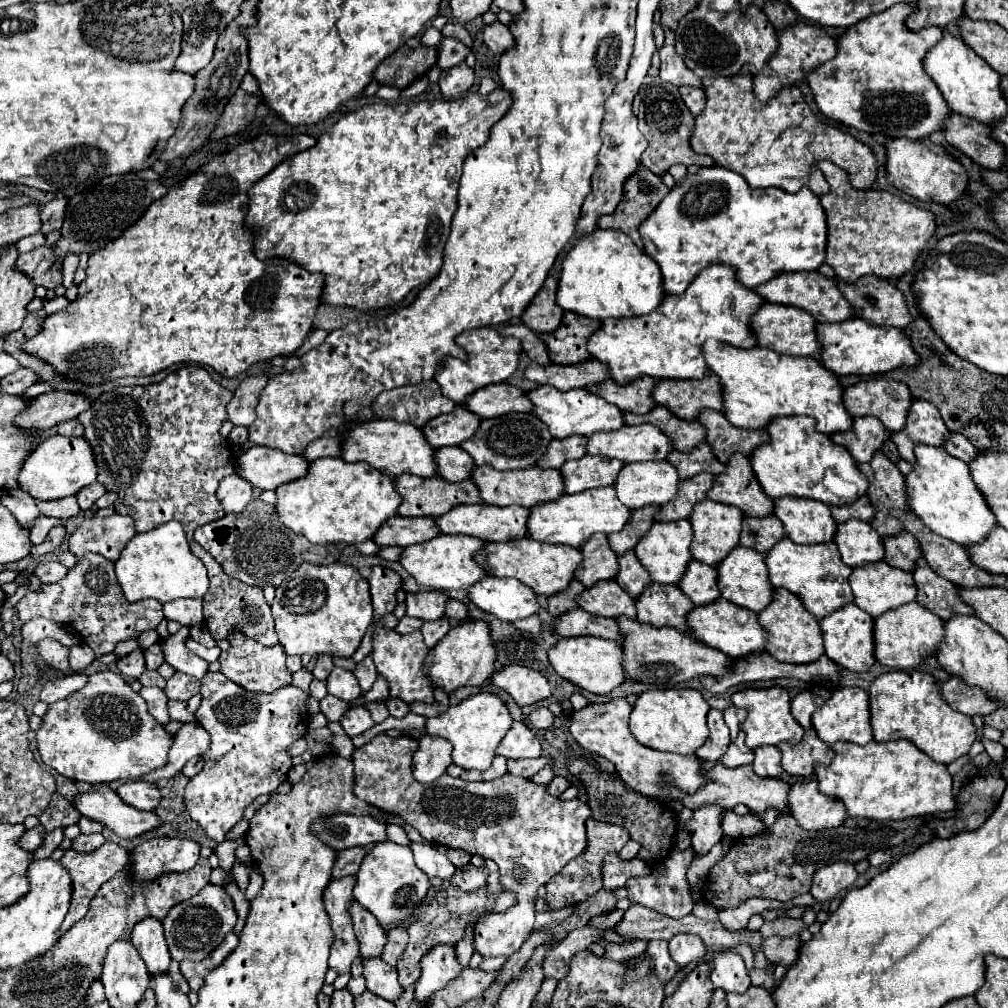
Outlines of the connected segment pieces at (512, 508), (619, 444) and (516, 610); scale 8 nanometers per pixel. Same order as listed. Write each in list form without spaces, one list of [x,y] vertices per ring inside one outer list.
[[[458,505],[456,509],[450,509],[448,513],[436,517],[436,523],[442,533],[454,533],[454,535],[472,535],[480,537],[488,543],[506,543],[506,541],[520,541],[528,537],[528,515],[530,509],[520,505],[508,505],[508,507],[492,507],[492,505]]]
[[[656,425],[628,427],[618,431],[594,433],[588,439],[588,453],[608,459],[620,459],[624,463],[666,459],[674,451],[672,441],[656,429]]]
[[[486,577],[468,589],[472,603],[486,613],[500,617],[502,621],[514,623],[540,611],[538,595],[518,579]]]

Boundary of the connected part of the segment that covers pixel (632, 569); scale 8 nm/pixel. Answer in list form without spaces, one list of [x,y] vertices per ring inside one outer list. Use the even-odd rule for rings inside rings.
[[[624,553],[620,557],[620,575],[616,575],[616,583],[634,599],[642,595],[642,591],[652,583],[650,573],[638,561],[636,553]]]

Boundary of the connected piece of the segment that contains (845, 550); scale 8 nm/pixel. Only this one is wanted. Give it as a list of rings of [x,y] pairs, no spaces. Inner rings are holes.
[[[856,519],[840,523],[834,541],[842,555],[842,561],[852,569],[884,559],[884,541],[870,523]]]

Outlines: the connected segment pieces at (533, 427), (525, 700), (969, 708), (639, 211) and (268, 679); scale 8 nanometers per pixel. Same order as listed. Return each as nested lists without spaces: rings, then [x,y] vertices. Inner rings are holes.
[[[508,413],[494,419],[484,419],[476,437],[468,439],[462,449],[466,449],[476,465],[490,465],[500,471],[514,471],[534,467],[536,461],[546,453],[552,435],[548,427],[534,413]]]
[[[506,665],[502,671],[492,673],[492,683],[514,697],[520,707],[534,705],[552,695],[548,679],[522,665]]]
[[[952,677],[948,679],[946,683],[940,685],[940,693],[944,697],[944,701],[968,715],[968,717],[974,717],[974,715],[988,715],[992,713],[994,709],[998,709],[998,703],[994,703],[992,699],[988,699],[982,689],[976,689],[976,687],[968,687],[964,685],[964,681],[960,681],[958,677]]]
[[[646,167],[638,169],[624,185],[624,197],[616,211],[600,217],[600,229],[618,229],[626,233],[638,247],[642,247],[638,227],[658,207],[668,191],[670,189],[658,175],[654,175]]]
[[[232,633],[228,641],[232,643],[232,647],[228,651],[222,651],[220,655],[220,665],[222,665],[220,671],[228,679],[240,683],[248,691],[264,691],[264,693],[288,685],[292,681],[292,673],[286,669],[286,653],[280,645],[264,647],[258,641],[244,637],[242,633]]]

